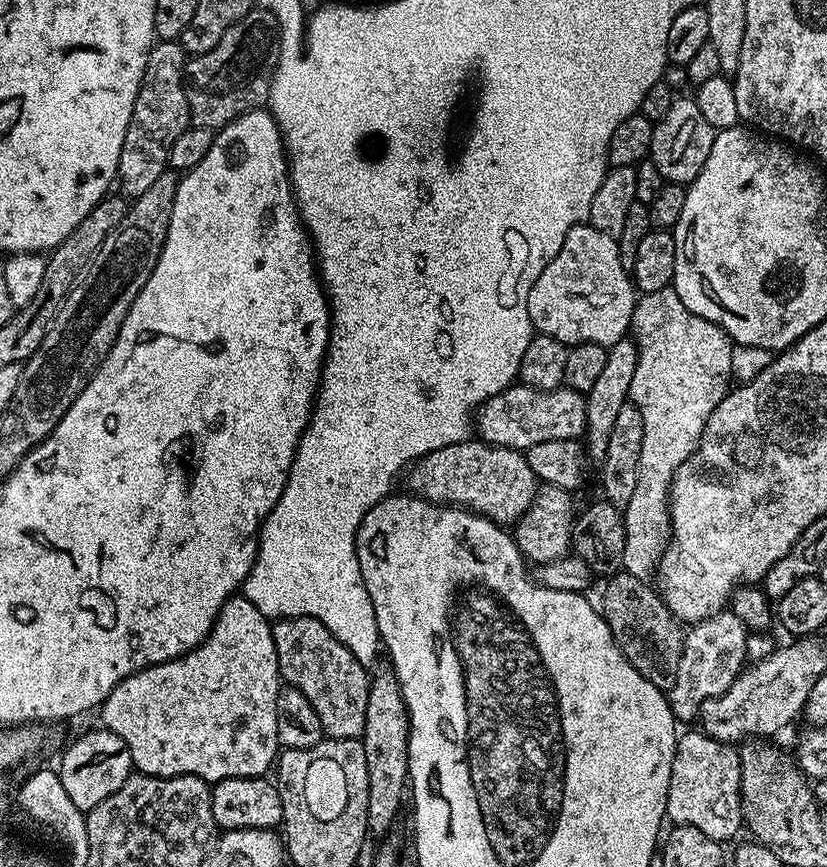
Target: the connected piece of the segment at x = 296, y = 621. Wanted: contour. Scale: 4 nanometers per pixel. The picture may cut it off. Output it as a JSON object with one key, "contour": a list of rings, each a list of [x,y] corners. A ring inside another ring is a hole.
{"contour":[[[298,616],[285,619],[277,623],[274,628],[276,637],[276,652],[280,656],[280,667],[285,673],[292,672],[295,684],[314,706],[316,717],[320,720],[320,728],[331,739],[355,740],[363,737],[366,726],[366,706],[368,705],[368,689],[370,687],[370,672],[365,665],[358,662],[358,658],[322,622],[309,616]]]}

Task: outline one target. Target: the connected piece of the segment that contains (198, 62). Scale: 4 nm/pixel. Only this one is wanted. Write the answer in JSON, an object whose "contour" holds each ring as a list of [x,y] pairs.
{"contour":[[[253,10],[222,34],[222,42],[218,42],[214,50],[187,61],[184,93],[188,119],[195,127],[219,130],[244,112],[259,109],[267,101],[274,71],[272,51],[276,48],[276,36],[275,18],[263,10]]]}

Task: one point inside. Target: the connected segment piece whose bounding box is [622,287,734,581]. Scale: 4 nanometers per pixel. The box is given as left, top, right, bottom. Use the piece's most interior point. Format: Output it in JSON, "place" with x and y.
{"place":[683,362]}

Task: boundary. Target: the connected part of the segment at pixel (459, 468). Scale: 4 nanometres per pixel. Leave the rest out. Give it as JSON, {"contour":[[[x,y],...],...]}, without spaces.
{"contour":[[[469,438],[461,444],[442,446],[442,450],[427,452],[411,468],[408,484],[413,488],[409,488],[413,493],[429,502],[443,502],[487,516],[501,526],[515,525],[534,502],[538,490],[536,475],[530,470],[528,457],[523,451],[498,448],[479,438]]]}

